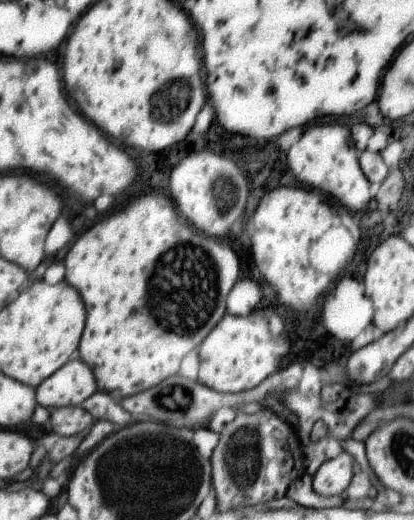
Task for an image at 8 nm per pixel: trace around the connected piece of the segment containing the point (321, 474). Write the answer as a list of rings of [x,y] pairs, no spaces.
[[[342,451],[332,460],[324,461],[313,476],[313,492],[321,496],[341,494],[353,476],[350,457],[347,452]]]

